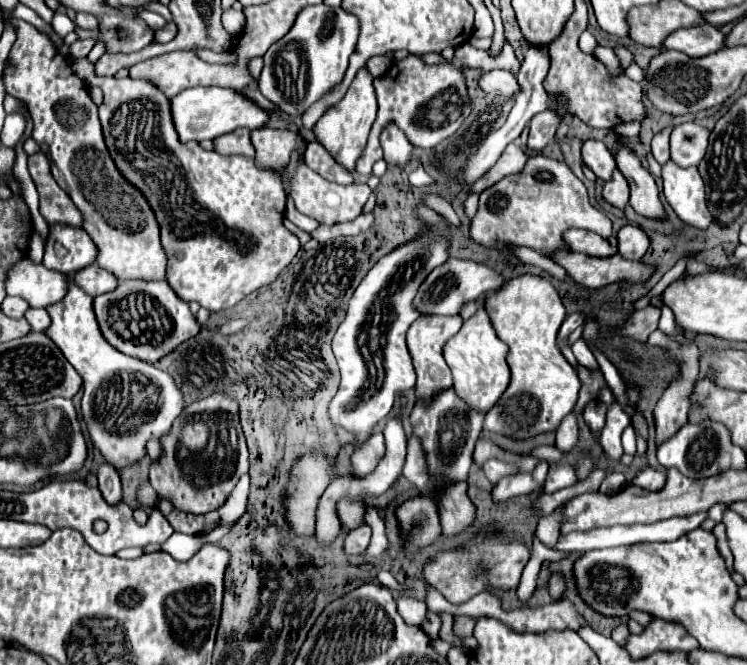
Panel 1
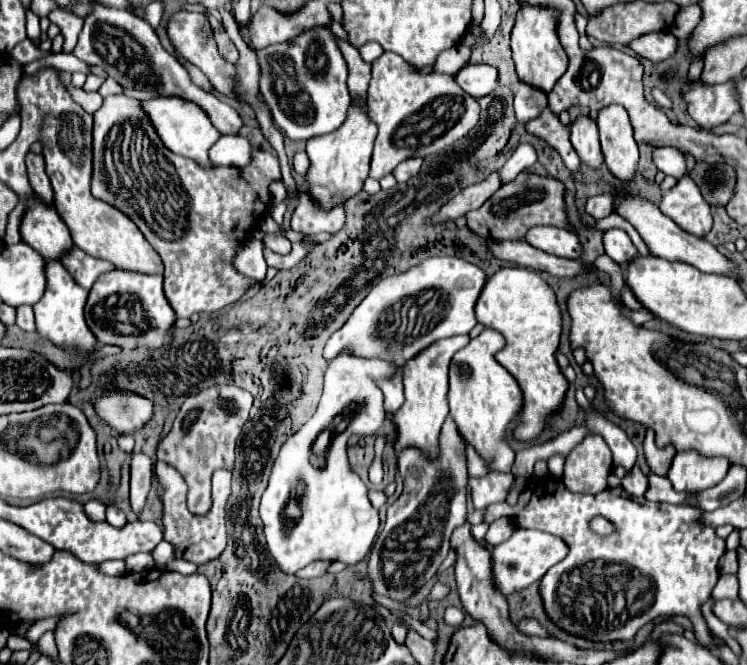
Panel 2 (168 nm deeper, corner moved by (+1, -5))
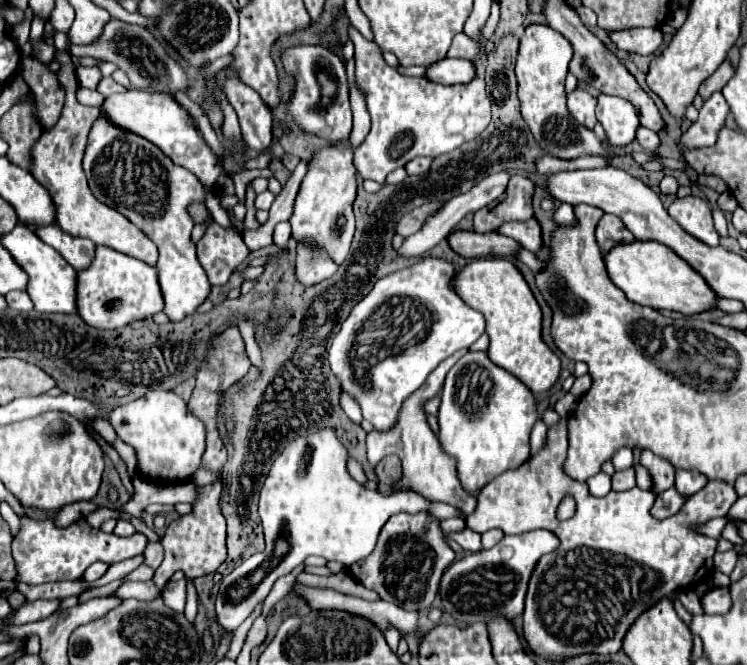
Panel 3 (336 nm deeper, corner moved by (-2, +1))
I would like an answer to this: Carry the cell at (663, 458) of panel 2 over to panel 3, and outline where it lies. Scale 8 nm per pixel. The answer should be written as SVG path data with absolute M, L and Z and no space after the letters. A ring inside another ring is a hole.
M644 450L642 456L640 456L640 464L650 470L656 494L674 486L674 472L676 470L674 470L672 464L668 464L668 460L652 454L650 450Z

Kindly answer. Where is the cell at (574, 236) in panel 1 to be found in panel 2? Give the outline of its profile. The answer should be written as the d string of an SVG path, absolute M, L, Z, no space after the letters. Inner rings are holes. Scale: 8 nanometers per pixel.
M535 226L533 230L529 230L529 234L525 234L525 242L553 256L579 258L581 254L581 244L577 236L557 226Z

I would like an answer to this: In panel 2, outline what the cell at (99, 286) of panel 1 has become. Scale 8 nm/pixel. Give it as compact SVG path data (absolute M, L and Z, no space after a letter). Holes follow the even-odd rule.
M77 246L73 250L69 250L69 254L65 254L65 258L61 258L61 262L71 272L71 276L75 278L75 282L81 284L85 290L89 290L93 286L93 282L103 272L111 272L113 270L111 262L105 262L101 258L93 258L89 254L85 254Z

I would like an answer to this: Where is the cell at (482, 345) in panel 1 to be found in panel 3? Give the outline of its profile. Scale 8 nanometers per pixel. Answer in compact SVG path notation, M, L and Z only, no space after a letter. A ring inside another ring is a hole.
M486 352L464 354L448 372L438 412L440 444L458 460L464 490L480 490L492 478L530 458L530 430L536 422L534 394L512 374L498 368Z

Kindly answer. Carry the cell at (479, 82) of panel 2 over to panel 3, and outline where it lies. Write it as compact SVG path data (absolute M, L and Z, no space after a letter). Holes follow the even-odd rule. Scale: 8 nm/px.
M444 58L428 66L426 78L438 84L468 84L476 78L476 64L464 58Z

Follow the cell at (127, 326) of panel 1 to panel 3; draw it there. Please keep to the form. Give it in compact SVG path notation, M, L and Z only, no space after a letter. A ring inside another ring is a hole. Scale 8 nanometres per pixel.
M100 246L96 260L84 272L78 272L78 314L100 330L124 328L134 320L150 320L164 310L164 296L158 282L158 270L142 260Z

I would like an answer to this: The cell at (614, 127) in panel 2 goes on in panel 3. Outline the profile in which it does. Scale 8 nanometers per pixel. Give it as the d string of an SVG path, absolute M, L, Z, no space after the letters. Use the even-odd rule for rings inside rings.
M600 94L596 106L596 118L604 126L608 144L612 148L624 148L636 140L636 130L640 126L634 106L618 96Z

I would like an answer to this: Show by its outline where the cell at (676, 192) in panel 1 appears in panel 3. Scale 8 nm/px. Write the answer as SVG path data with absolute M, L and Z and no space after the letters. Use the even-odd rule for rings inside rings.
M694 194L686 198L676 198L668 214L692 236L698 240L706 242L708 246L718 244L718 232L714 230L714 220L712 220L712 210L710 204L704 198L698 198Z

